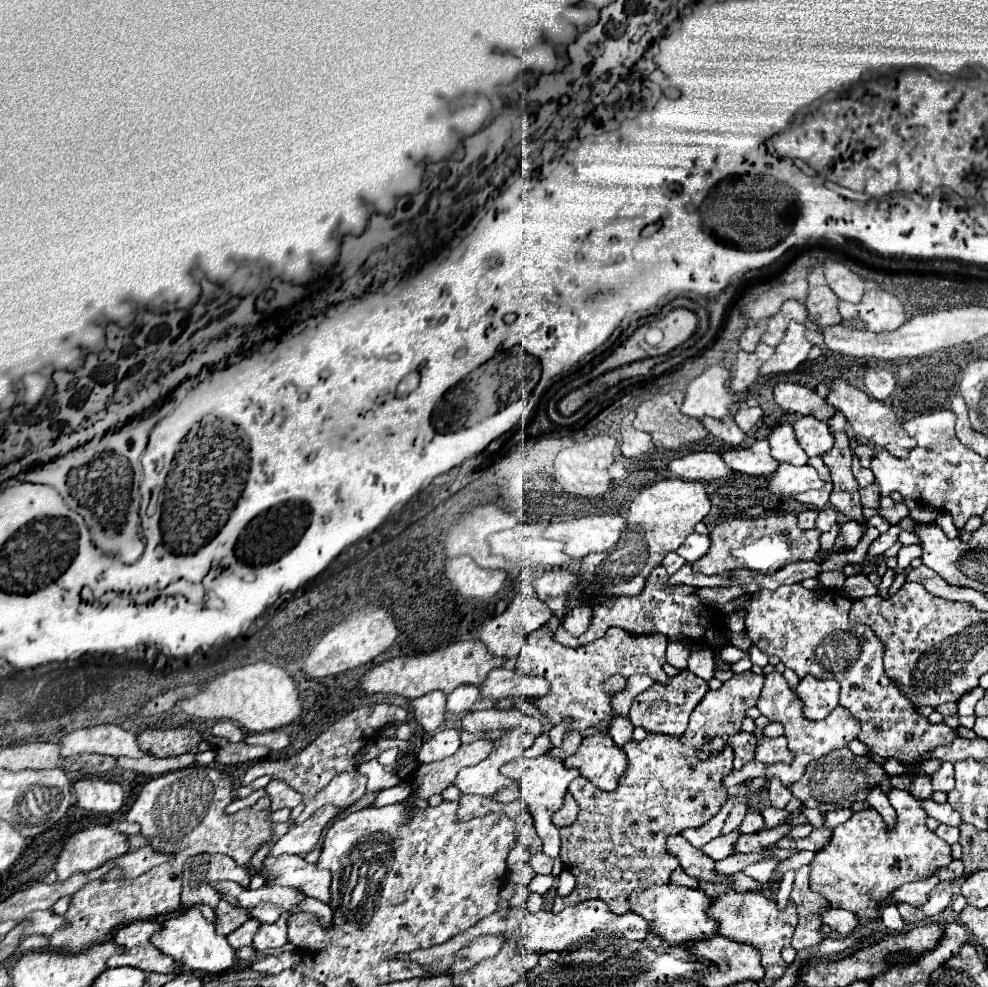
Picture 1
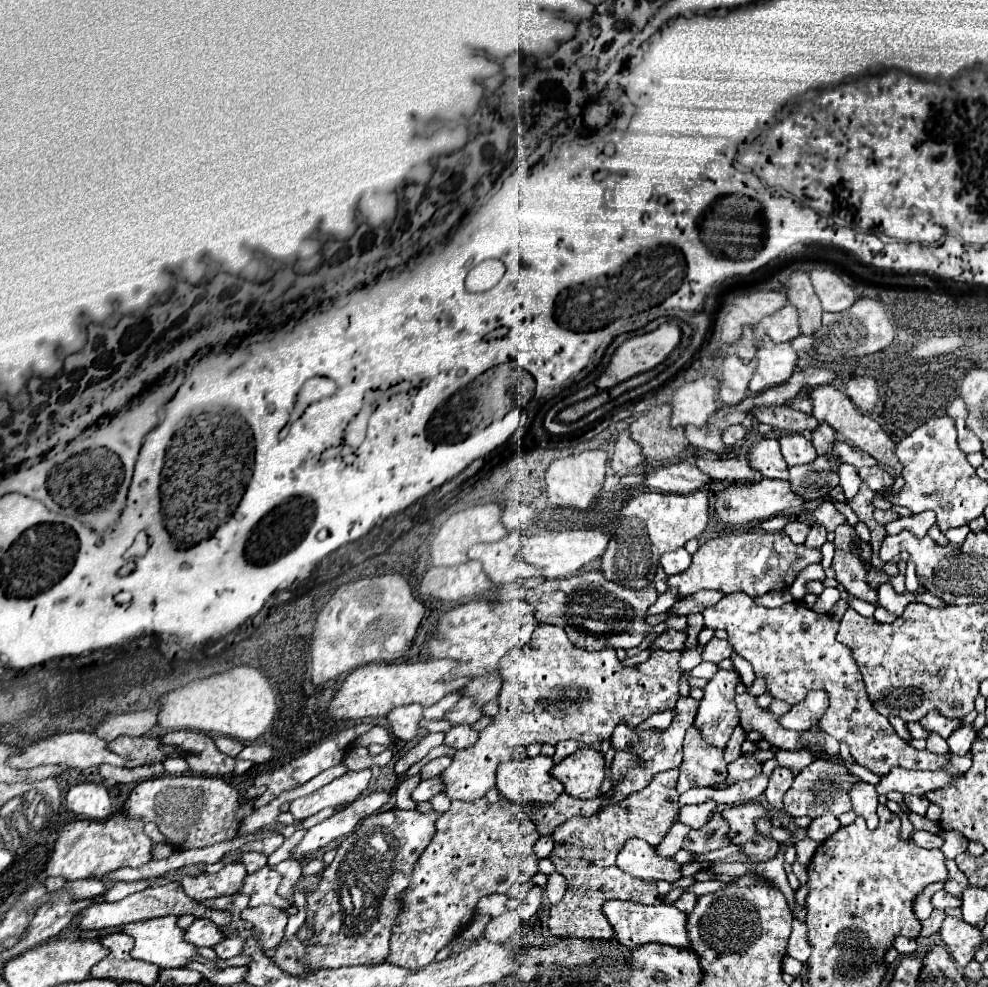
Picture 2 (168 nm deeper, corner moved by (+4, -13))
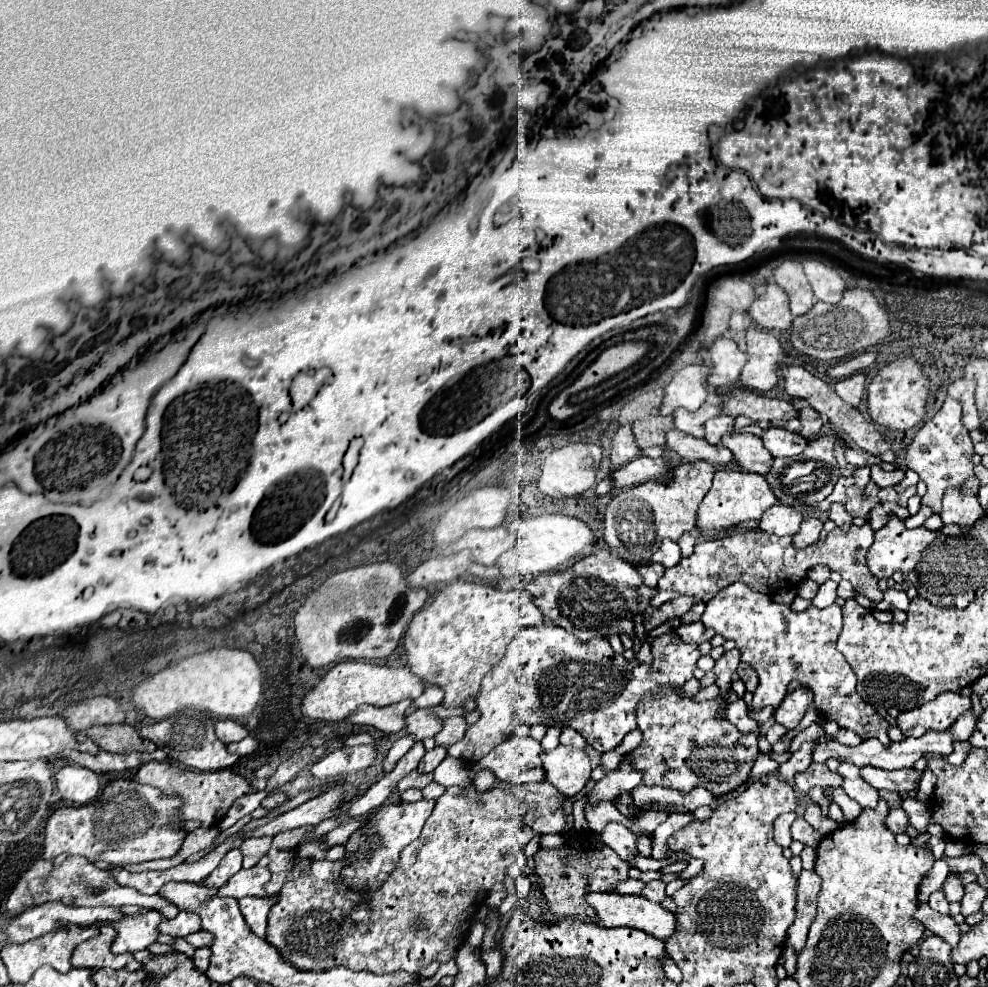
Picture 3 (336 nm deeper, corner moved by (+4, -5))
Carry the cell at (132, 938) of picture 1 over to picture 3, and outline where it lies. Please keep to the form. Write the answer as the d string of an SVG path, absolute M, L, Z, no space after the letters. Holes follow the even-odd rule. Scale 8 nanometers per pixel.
M101 926L99 936L91 938L91 942L83 942L83 946L77 946L75 954L71 954L73 966L83 966L91 970L99 968L115 968L115 970L139 970L141 964L131 954L113 954L111 942L115 938L115 928Z

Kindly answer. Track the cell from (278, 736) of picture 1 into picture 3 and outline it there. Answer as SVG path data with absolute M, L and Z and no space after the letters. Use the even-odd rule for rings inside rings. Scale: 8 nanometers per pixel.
M247 736L241 742L227 744L227 750L231 750L233 754L239 754L239 756L249 756L249 754L253 754L257 750L257 740L253 736Z

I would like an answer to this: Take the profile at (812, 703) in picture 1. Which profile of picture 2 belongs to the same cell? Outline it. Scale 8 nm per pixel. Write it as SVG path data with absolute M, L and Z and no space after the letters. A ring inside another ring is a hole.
M815 690L815 692L807 694L807 698L803 702L793 704L791 710L785 716L781 716L779 724L789 730L805 732L805 730L817 728L819 718L823 718L825 712L827 712L827 692Z

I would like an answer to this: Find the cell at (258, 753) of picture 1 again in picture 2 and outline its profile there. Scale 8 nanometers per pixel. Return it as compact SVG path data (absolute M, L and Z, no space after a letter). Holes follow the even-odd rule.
M169 732L163 736L163 744L175 744L183 754L187 754L189 768L199 774L213 774L213 776L227 776L227 774L245 774L253 762L231 758L221 754L213 740L201 732Z

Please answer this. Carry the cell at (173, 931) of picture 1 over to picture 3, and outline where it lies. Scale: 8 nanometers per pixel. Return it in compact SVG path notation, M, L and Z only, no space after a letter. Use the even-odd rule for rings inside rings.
M123 906L123 918L119 922L111 922L111 926L117 930L111 950L115 954L145 950L149 944L157 942L157 926L161 922L163 916L157 910Z

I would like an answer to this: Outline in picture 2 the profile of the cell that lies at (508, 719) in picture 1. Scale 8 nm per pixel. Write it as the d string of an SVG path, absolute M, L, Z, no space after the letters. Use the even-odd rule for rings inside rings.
M469 724L463 726L453 726L447 734L445 734L445 744L447 746L455 746L457 750L469 748L479 740L479 732L475 732Z

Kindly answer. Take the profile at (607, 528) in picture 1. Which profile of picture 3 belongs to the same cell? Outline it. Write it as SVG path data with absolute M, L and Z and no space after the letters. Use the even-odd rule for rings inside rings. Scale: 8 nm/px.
M543 514L535 518L515 518L509 526L509 532L515 534L515 544L503 556L497 558L501 576L509 574L541 574L549 570L561 570L569 560L583 554L593 544L593 532L589 526L577 518L563 514Z

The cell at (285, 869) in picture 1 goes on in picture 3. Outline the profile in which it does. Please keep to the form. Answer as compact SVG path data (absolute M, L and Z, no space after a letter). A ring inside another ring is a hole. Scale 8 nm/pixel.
M253 866L249 870L241 868L235 876L227 880L227 884L219 888L219 896L231 896L237 900L243 896L267 896L263 886L269 882L269 878L271 878L269 868L263 866Z

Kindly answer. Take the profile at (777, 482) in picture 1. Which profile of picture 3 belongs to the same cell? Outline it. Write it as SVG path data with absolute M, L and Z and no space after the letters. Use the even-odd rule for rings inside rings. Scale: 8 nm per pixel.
M717 470L711 490L699 504L697 530L719 530L735 526L745 520L759 520L761 514L773 504L777 504L777 498L771 494L769 482L761 474L741 470Z

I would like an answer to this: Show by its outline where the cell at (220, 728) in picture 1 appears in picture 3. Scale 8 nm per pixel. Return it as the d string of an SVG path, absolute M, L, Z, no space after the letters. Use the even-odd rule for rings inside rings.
M219 720L217 724L215 724L215 732L217 732L217 736L225 742L225 744L229 744L229 742L239 742L239 740L243 740L249 732L247 732L247 728L243 726L243 724L239 724L237 720Z

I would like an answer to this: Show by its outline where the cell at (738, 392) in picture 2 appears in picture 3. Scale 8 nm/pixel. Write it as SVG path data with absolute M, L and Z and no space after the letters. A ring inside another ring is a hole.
M717 338L709 350L713 370L709 374L709 384L715 388L731 388L739 382L741 366L747 362L747 354L743 354L731 338Z

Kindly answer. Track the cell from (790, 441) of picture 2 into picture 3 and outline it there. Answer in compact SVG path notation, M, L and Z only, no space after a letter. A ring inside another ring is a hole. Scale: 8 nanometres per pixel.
M767 428L761 440L763 440L763 446L773 456L781 456L781 458L799 456L807 448L807 440L801 434L789 432L785 428Z

